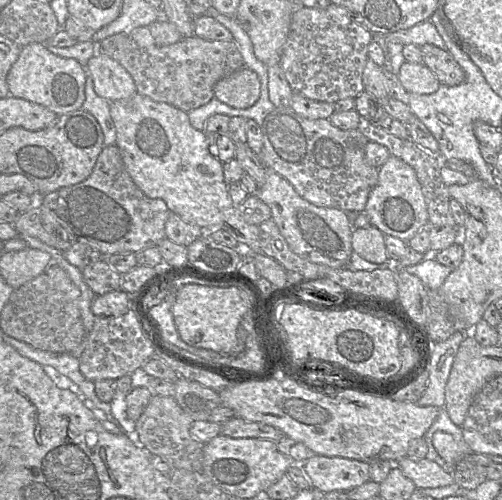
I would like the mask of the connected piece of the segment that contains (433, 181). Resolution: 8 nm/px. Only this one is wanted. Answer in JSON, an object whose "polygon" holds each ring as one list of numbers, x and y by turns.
{"polygon":[[360,116,358,130,366,136,369,141,385,146,391,155,402,159,415,170,425,198,428,211,428,222,430,225,449,226,457,230,459,229,450,210,449,201,451,196,448,191,448,186,441,178,442,160,439,155,426,151,410,138,403,139,387,133,382,127,371,124,362,116]]}

